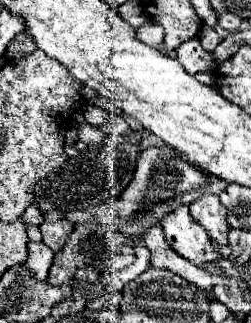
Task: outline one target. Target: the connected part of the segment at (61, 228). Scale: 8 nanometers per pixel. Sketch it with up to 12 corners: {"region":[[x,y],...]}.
{"region":[[68,220],[42,224],[42,242],[60,252],[74,224]]}

